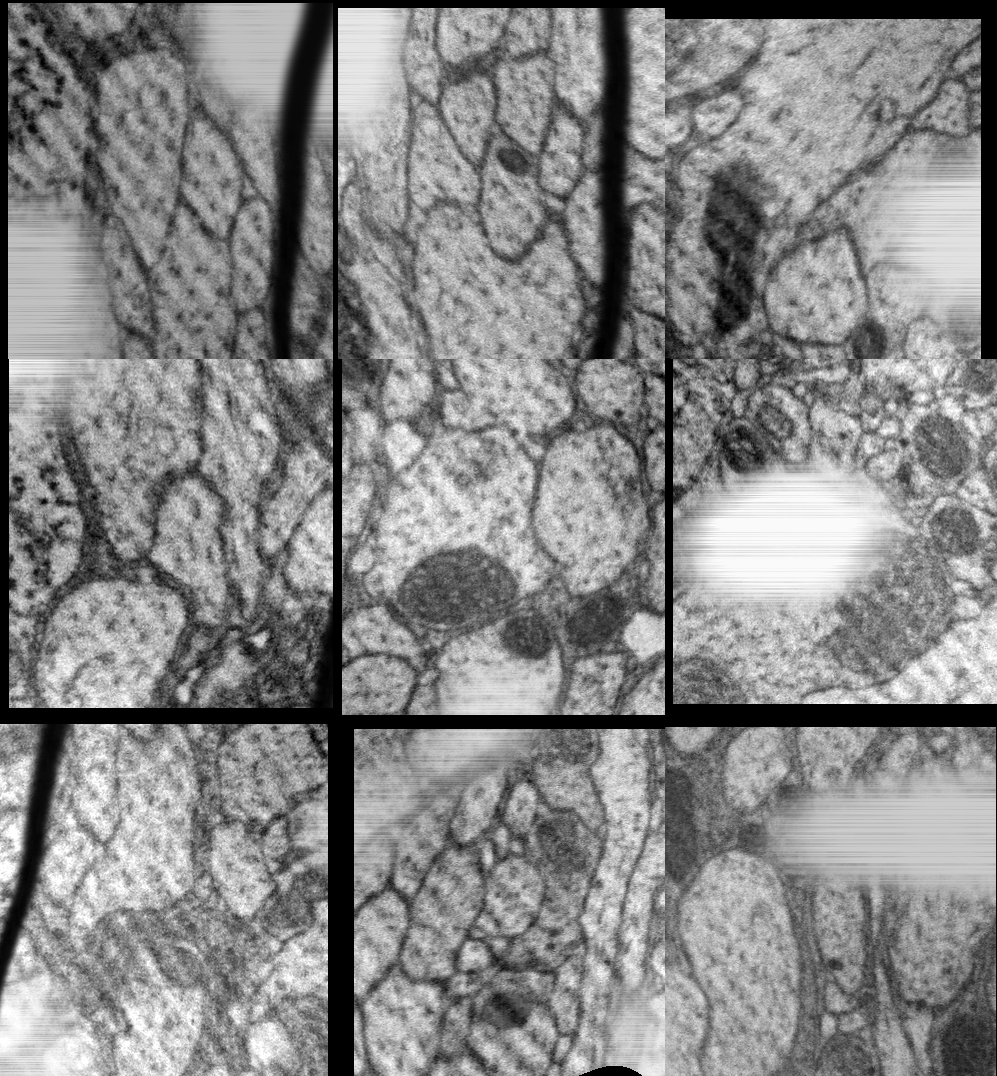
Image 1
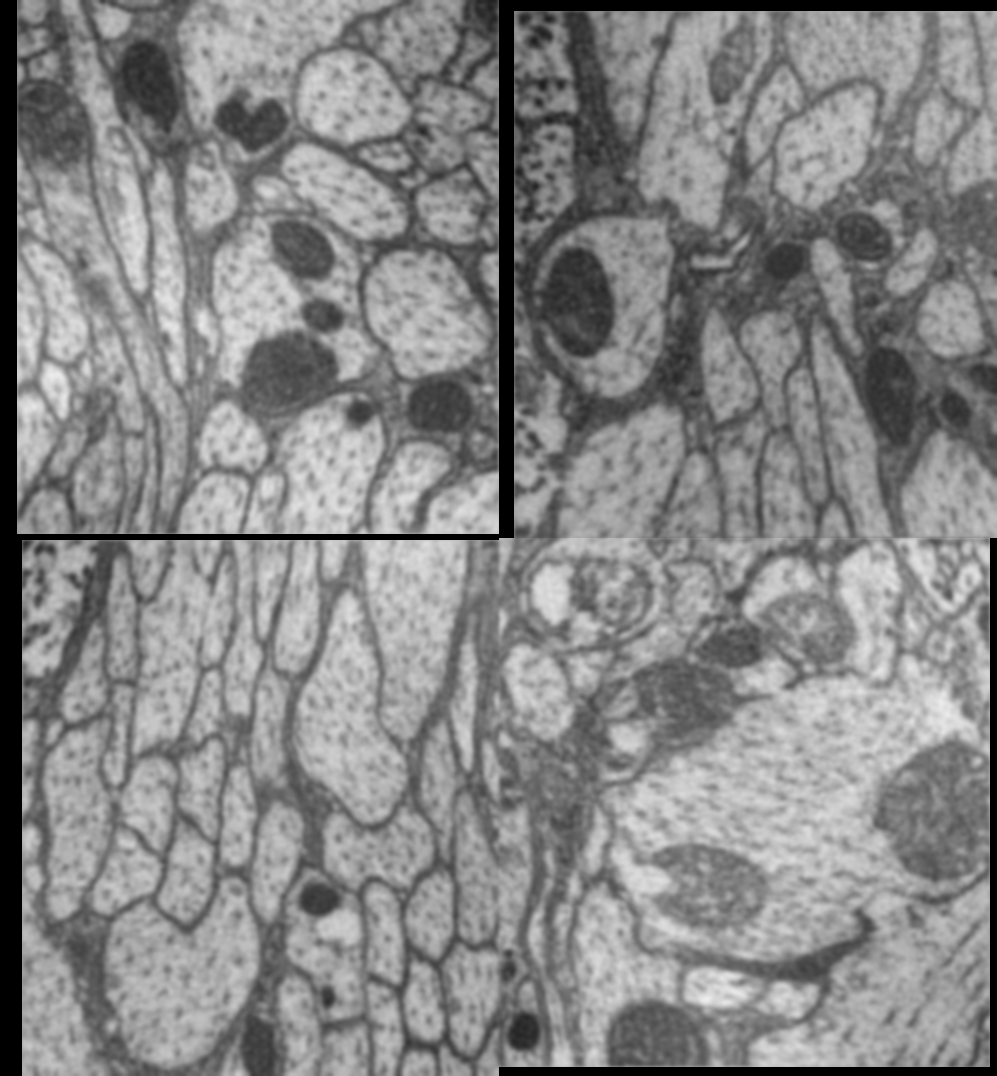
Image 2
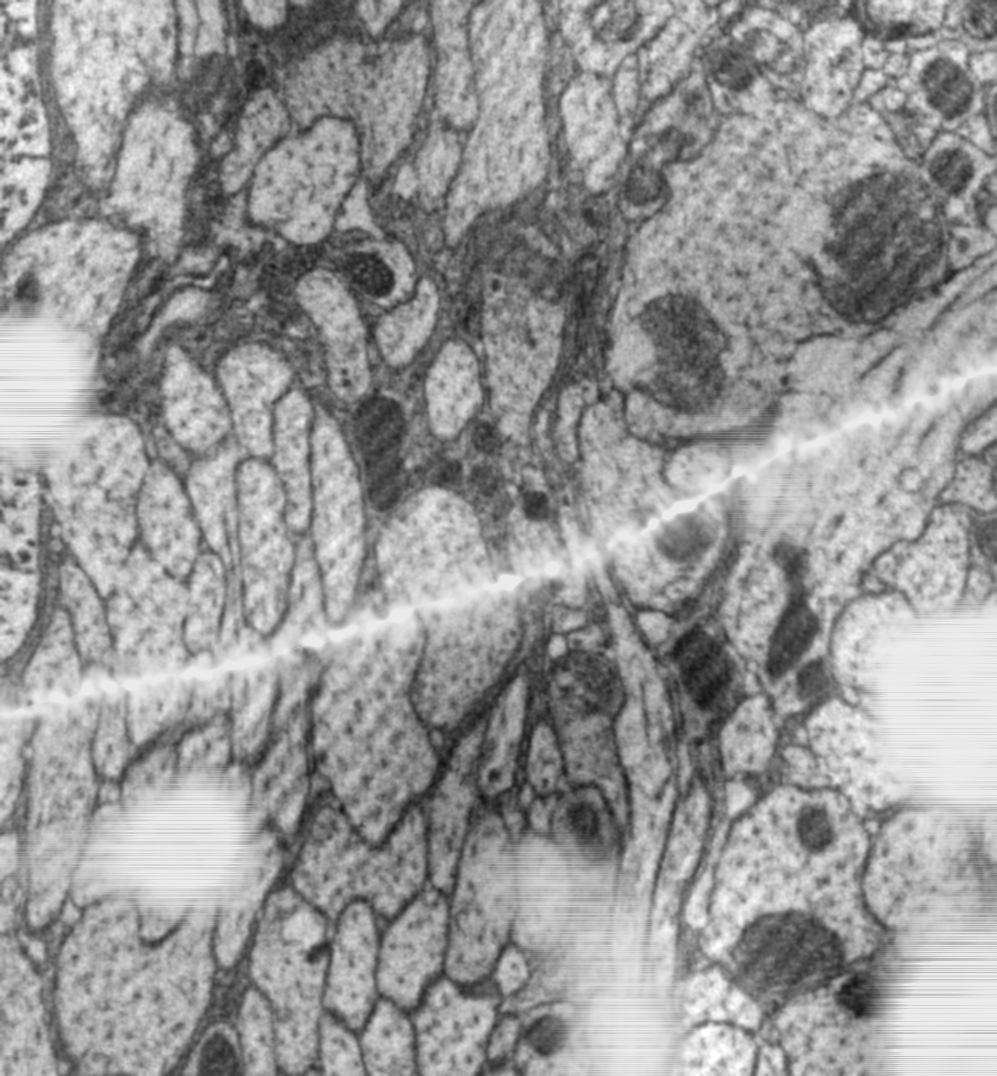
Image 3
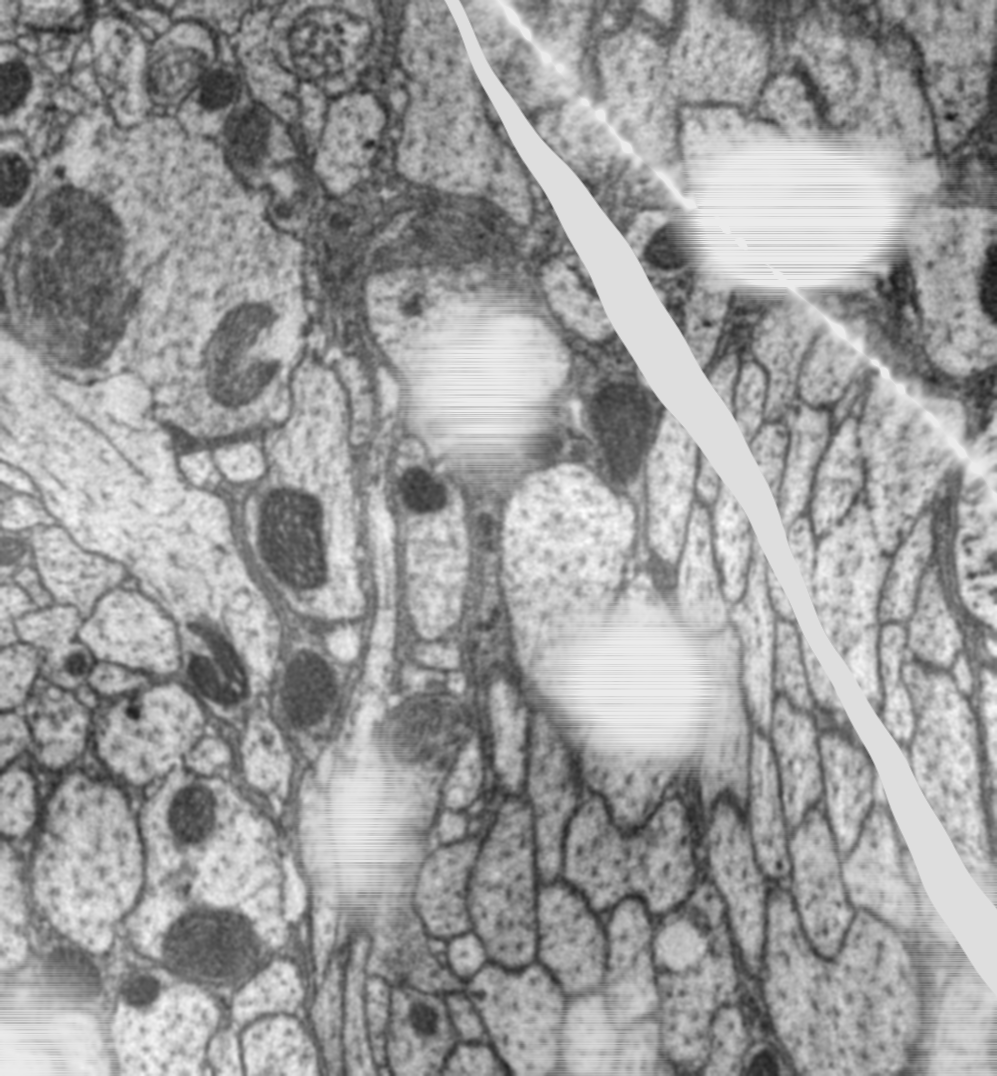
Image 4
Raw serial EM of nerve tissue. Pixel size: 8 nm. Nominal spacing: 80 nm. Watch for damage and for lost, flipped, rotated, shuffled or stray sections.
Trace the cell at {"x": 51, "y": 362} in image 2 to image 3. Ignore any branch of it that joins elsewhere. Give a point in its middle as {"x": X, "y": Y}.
{"x": 512, "y": 970}

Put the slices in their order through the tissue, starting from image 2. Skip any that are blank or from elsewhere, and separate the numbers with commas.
2, 4, 3, 1

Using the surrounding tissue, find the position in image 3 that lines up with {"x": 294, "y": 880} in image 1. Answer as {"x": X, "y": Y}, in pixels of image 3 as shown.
{"x": 649, "y": 140}

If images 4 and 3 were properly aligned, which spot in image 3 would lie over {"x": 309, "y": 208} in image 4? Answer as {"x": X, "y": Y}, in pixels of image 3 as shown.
{"x": 622, "y": 194}

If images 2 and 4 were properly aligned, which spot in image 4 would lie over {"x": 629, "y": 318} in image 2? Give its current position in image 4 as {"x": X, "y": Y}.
{"x": 952, "y": 293}

